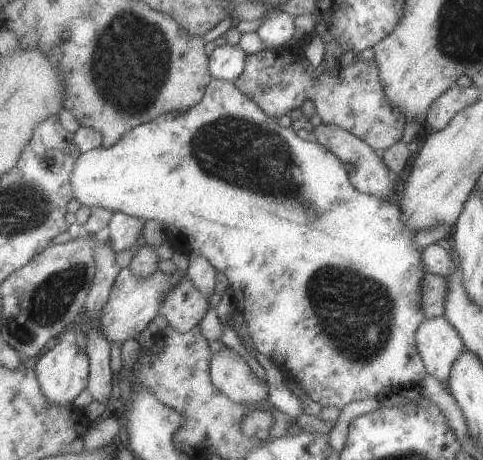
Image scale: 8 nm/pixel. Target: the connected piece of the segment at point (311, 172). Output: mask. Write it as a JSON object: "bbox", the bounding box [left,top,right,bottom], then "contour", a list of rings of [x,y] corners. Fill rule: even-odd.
{"bbox":[71,79,426,410],"contour":[[[213,79],[206,89],[203,101],[185,113],[177,111],[160,115],[157,119],[129,131],[113,147],[103,145],[93,151],[82,152],[81,157],[77,159],[71,183],[75,189],[75,198],[91,209],[103,207],[114,213],[123,211],[145,221],[153,219],[169,228],[173,235],[180,231],[187,240],[191,254],[210,259],[218,271],[228,278],[230,287],[235,291],[233,295],[237,307],[242,311],[256,350],[276,363],[285,378],[295,381],[309,395],[311,401],[321,407],[333,406],[341,410],[351,401],[378,399],[397,394],[405,383],[421,383],[426,374],[413,339],[417,325],[424,319],[423,311],[419,307],[419,293],[424,275],[421,265],[422,249],[413,245],[414,233],[401,221],[401,211],[394,200],[357,191],[350,184],[348,172],[343,164],[340,158],[325,149],[325,146],[310,138],[299,139],[291,126],[281,127],[276,118],[269,117],[269,114],[265,113],[256,101],[249,99],[234,81]]]}

